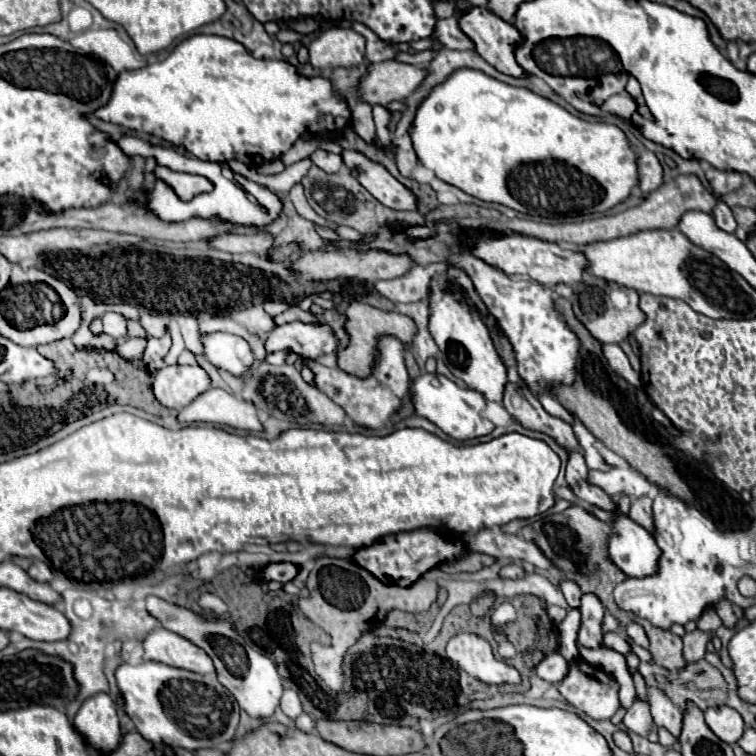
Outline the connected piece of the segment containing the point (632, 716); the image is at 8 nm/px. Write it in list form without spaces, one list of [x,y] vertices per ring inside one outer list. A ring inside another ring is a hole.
[[[635,699],[635,703],[627,709],[625,715],[625,727],[641,737],[647,737],[647,733],[653,729],[653,717],[649,713],[647,701]]]

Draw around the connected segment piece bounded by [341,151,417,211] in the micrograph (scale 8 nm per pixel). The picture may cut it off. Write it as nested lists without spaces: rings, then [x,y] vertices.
[[[343,151],[341,153],[343,163],[351,169],[357,171],[359,183],[383,205],[391,209],[409,209],[417,211],[417,197],[415,193],[399,183],[383,165],[371,161],[363,153],[357,151]]]

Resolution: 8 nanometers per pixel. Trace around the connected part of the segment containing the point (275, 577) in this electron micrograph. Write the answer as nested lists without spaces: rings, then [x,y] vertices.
[[[269,563],[263,571],[261,571],[261,579],[263,581],[279,581],[279,583],[287,583],[297,575],[297,567],[291,563]]]

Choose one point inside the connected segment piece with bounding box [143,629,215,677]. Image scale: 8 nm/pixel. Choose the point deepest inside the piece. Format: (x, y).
(162, 645)

